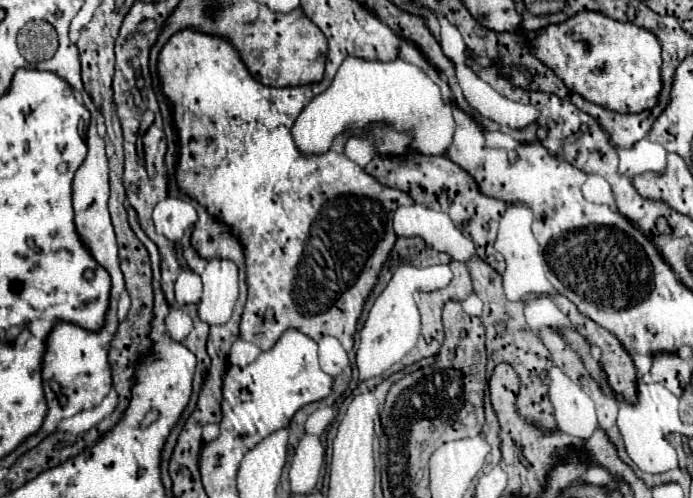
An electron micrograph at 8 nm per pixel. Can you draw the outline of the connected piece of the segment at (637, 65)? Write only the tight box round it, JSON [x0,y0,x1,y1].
[528,11,662,113]

